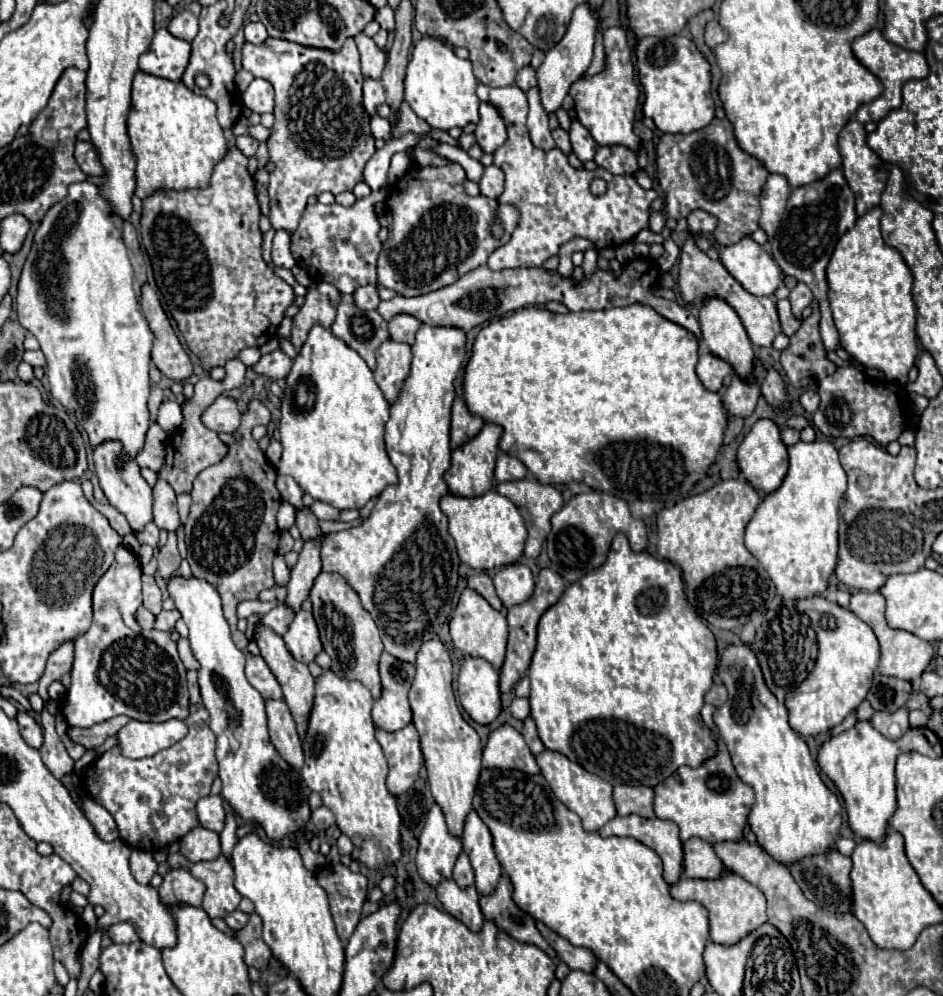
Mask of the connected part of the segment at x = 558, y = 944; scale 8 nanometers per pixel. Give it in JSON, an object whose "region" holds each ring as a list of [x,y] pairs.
{"region":[[[536,921],[536,927],[542,933],[542,937],[548,941],[548,945],[556,951],[558,959],[564,961],[570,969],[580,969],[580,971],[588,971],[588,973],[594,971],[594,965],[596,965],[594,953],[590,953],[584,947],[570,945],[570,941],[566,941],[564,937],[560,937],[552,929],[548,929],[542,921]]]}

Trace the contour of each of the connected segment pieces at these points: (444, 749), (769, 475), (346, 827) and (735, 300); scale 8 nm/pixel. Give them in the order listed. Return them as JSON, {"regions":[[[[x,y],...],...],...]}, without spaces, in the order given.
{"regions":[[[[438,637],[424,641],[418,649],[416,677],[414,677],[414,683],[412,683],[412,689],[410,689],[410,707],[412,707],[412,713],[414,713],[412,723],[416,725],[416,729],[420,733],[420,743],[422,743],[422,751],[424,751],[424,757],[426,757],[426,771],[428,771],[432,797],[442,807],[450,831],[454,835],[462,835],[462,821],[464,821],[466,813],[472,809],[472,797],[474,797],[474,791],[476,791],[478,775],[482,771],[482,763],[480,763],[482,743],[480,743],[480,737],[474,731],[474,727],[462,717],[462,711],[456,705],[454,691],[452,691],[450,655],[448,655],[448,649],[444,647],[444,643]]],[[[764,417],[758,419],[754,423],[754,427],[750,429],[750,433],[744,437],[744,441],[738,447],[738,467],[744,473],[744,477],[764,495],[770,493],[770,489],[774,489],[774,485],[778,485],[778,481],[782,481],[782,477],[786,475],[786,445],[780,437],[780,427]]],[[[326,669],[320,677],[316,677],[316,697],[308,717],[308,729],[302,737],[306,763],[302,767],[304,783],[310,791],[320,793],[324,805],[332,809],[336,815],[336,825],[344,835],[348,835],[354,847],[360,847],[360,863],[372,869],[386,869],[394,861],[400,859],[400,815],[396,807],[396,797],[386,789],[386,773],[388,763],[374,737],[374,723],[370,717],[374,697],[360,683],[336,675],[332,669]]],[[[690,235],[682,247],[682,253],[680,253],[680,275],[678,275],[678,283],[680,283],[680,291],[682,291],[682,297],[686,301],[700,301],[700,299],[706,299],[710,295],[716,295],[716,297],[722,297],[724,301],[728,301],[734,311],[740,315],[746,331],[748,331],[748,337],[752,341],[754,347],[772,347],[772,341],[778,333],[782,333],[782,327],[780,327],[780,319],[778,319],[778,309],[776,309],[776,303],[772,297],[756,297],[752,293],[748,293],[728,271],[726,267],[722,265],[720,259],[710,259],[698,245],[696,245],[696,239]]]]}

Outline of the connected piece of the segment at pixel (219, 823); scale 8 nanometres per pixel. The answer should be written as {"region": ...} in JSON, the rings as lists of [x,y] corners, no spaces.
{"region":[[[208,795],[202,797],[196,805],[198,821],[202,827],[220,833],[224,829],[224,803],[220,795]]]}

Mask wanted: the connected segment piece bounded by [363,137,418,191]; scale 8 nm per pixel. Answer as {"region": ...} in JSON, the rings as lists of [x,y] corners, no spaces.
{"region":[[[402,137],[398,141],[390,139],[386,145],[375,152],[372,158],[365,165],[363,178],[372,191],[378,191],[387,187],[388,167],[390,167],[390,157],[398,151],[406,151],[408,147],[414,145],[418,137]]]}

